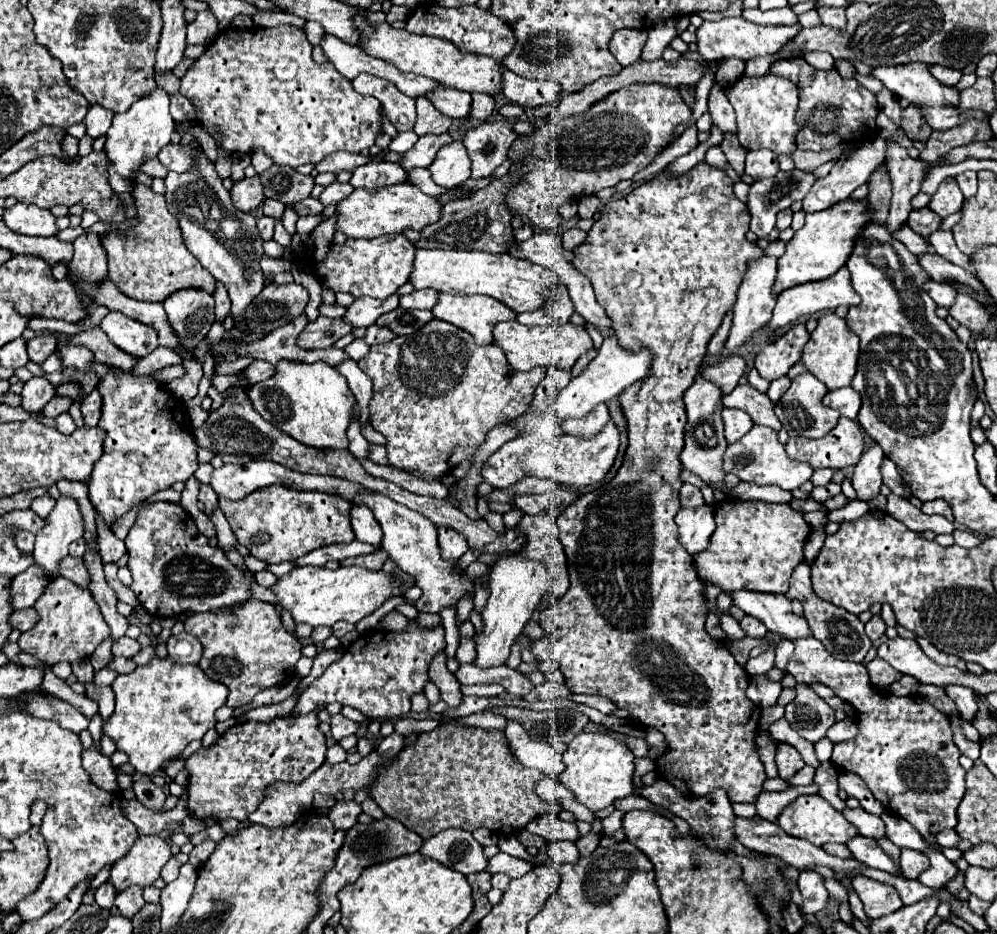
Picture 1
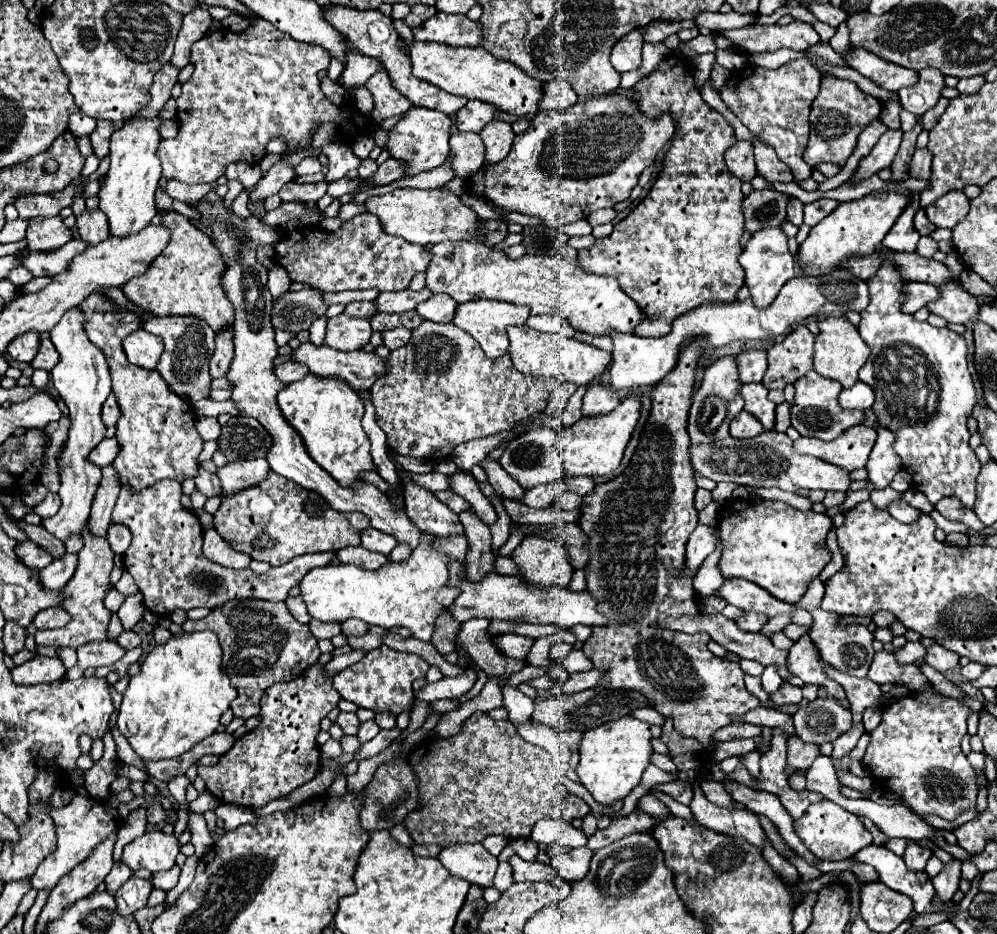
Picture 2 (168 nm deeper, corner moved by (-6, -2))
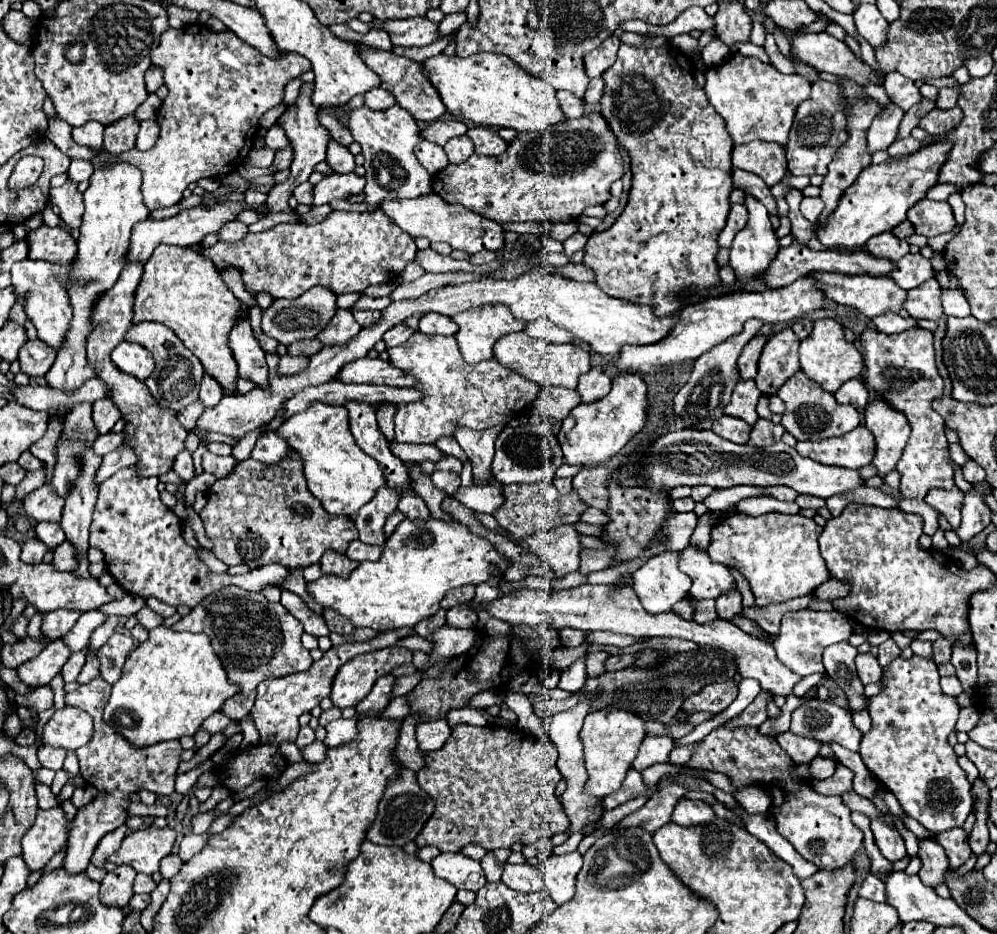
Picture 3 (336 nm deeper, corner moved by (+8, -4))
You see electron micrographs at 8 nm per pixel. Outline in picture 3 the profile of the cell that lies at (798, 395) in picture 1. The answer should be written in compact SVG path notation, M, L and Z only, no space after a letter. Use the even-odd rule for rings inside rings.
M798 371L792 379L784 383L784 387L778 391L778 397L786 405L786 411L782 415L782 425L798 441L820 441L828 437L838 437L852 431L860 423L860 413L852 405L838 405L832 393L824 391L802 371Z

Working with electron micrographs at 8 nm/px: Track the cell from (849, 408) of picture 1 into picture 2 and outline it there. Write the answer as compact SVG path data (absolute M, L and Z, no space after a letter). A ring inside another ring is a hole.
M858 381L854 387L840 393L840 405L844 409L870 409L874 405L874 391L870 385Z

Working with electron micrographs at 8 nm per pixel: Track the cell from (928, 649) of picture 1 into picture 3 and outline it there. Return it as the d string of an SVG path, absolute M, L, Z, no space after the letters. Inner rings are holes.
M912 641L910 649L912 649L914 655L918 655L918 657L932 659L932 643L930 643L930 641Z

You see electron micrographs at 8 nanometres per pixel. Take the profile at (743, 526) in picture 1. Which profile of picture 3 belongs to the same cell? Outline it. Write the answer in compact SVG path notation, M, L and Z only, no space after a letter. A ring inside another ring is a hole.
M734 513L732 517L720 519L712 527L712 543L708 547L710 559L730 569L740 571L758 601L758 607L770 603L784 603L796 597L810 595L818 585L830 579L826 561L820 555L818 537L822 527L814 519L802 515L766 513L750 517Z

